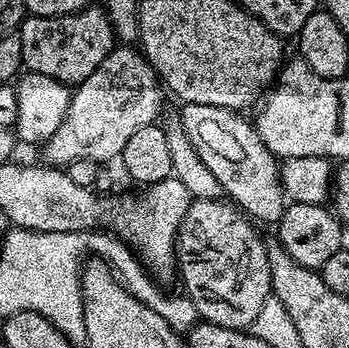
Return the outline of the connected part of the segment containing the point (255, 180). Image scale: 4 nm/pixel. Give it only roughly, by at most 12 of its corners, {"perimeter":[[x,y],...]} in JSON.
{"perimeter":[[182,104],[191,147],[254,222],[287,204],[254,122]]}

